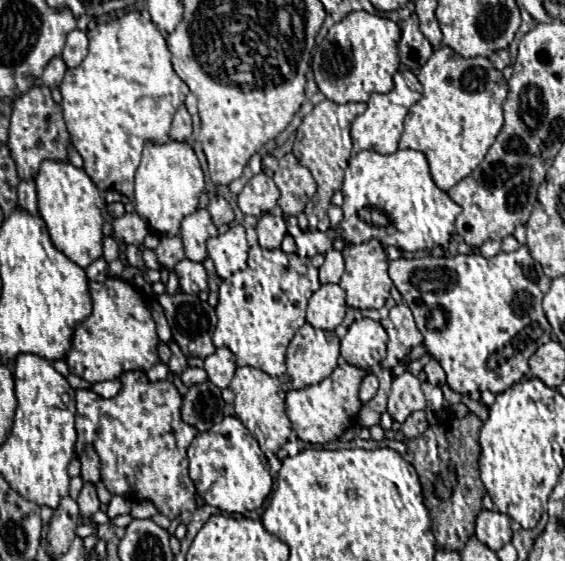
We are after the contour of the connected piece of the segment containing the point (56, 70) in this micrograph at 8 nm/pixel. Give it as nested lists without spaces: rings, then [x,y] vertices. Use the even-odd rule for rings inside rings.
[[[55,56],[55,58],[45,66],[45,70],[43,70],[43,76],[41,76],[43,84],[49,86],[49,88],[59,86],[61,80],[63,80],[63,76],[65,76],[65,70],[67,70],[67,66],[65,66],[63,58],[61,58],[61,56]]]

